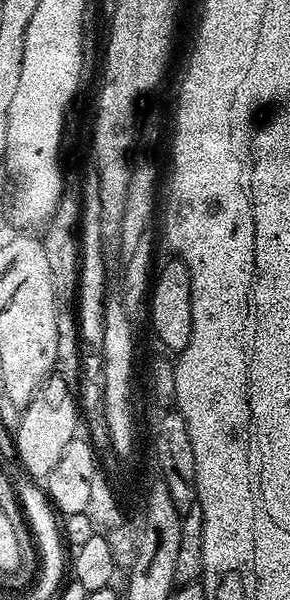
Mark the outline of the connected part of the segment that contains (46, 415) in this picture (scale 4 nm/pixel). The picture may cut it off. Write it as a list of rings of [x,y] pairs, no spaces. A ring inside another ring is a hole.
[[[60,374],[50,375],[49,379],[38,388],[37,392],[21,409],[21,417],[17,420],[17,456],[26,468],[28,475],[33,478],[44,478],[51,470],[55,470],[63,450],[67,450],[67,442],[71,442],[78,435],[79,403],[74,389],[69,389],[70,381]]]

